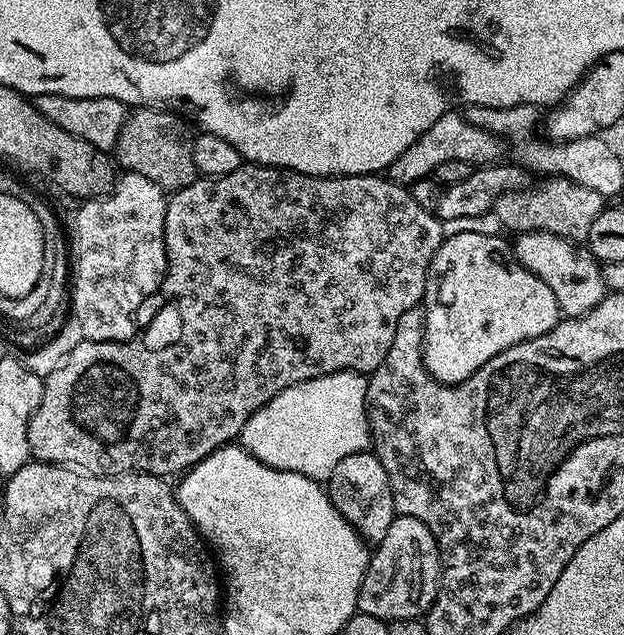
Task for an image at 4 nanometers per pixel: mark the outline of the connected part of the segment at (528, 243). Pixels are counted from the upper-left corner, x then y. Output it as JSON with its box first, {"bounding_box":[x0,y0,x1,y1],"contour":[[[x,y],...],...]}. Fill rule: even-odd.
{"bounding_box":[516,231,607,319],"contour":[[[523,231],[516,236],[516,239],[517,259],[527,270],[535,273],[535,277],[539,277],[539,281],[543,281],[543,285],[547,285],[551,293],[555,293],[555,301],[562,316],[574,319],[585,315],[591,309],[595,309],[599,301],[603,301],[607,294],[605,272],[588,246],[575,246],[574,240],[564,239],[546,231]]]}

